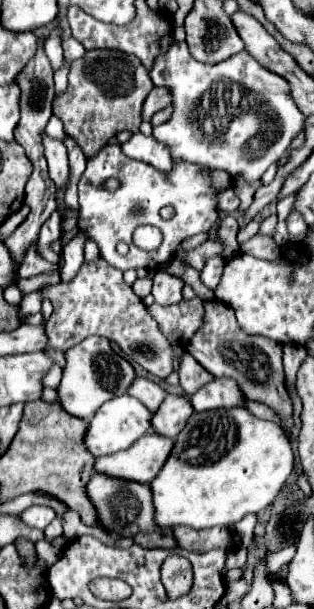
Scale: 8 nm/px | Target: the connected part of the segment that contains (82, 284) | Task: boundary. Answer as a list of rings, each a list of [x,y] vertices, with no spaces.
[[[99,258],[97,264],[83,264],[71,284],[47,288],[45,298],[53,304],[53,314],[45,326],[49,338],[45,350],[65,352],[83,338],[97,334],[115,342],[127,358],[135,358],[135,362],[155,378],[165,380],[173,372],[175,350],[171,342],[161,334],[143,300],[125,284],[123,272],[109,266],[103,258]]]

